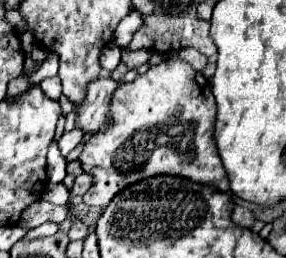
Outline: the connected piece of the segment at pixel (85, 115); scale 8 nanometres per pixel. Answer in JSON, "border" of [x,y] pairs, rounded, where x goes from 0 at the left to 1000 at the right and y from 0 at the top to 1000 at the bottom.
{"border":[[[339,306],[311,322],[304,376],[269,422],[262,492],[290,500],[297,516],[339,516],[374,477],[381,391],[388,391],[402,337],[409,322],[395,306]]]}

